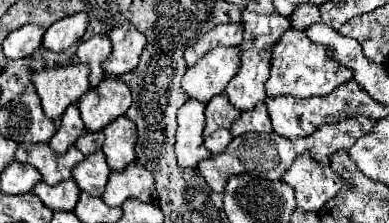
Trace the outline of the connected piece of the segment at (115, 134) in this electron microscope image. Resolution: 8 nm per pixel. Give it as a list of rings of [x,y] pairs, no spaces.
[[[119,116],[103,130],[105,142],[103,152],[107,156],[107,164],[113,172],[123,172],[131,162],[135,162],[135,144],[137,144],[137,128],[127,116]]]

